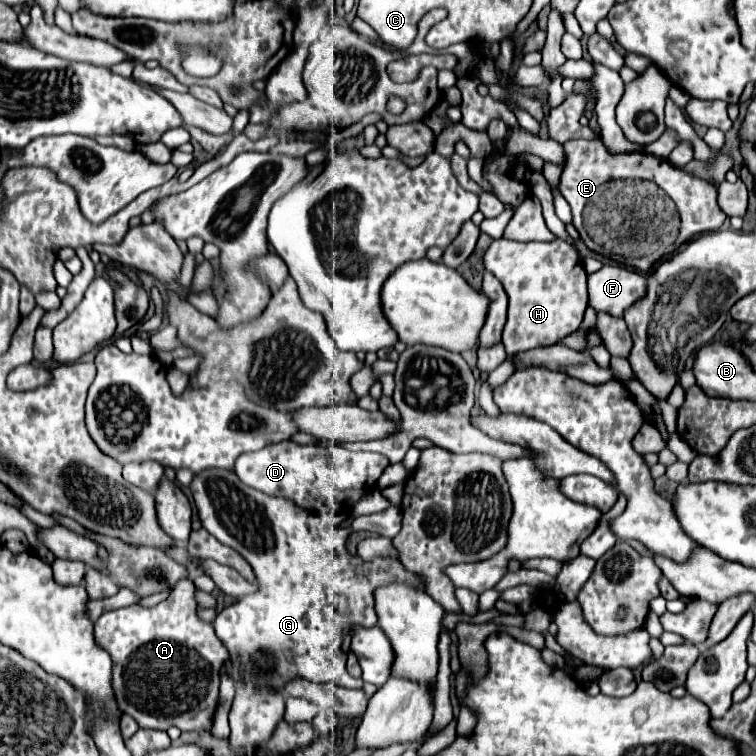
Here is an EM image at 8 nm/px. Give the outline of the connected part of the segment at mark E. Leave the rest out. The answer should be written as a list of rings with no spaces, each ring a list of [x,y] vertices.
[[[573,140],[573,148],[565,148],[565,152],[567,164],[559,190],[571,204],[575,228],[587,248],[613,260],[623,260],[627,266],[651,272],[657,262],[677,252],[691,238],[719,230],[727,218],[717,204],[717,188],[713,184],[673,166],[665,158],[647,152],[609,154],[603,144],[589,140]]]

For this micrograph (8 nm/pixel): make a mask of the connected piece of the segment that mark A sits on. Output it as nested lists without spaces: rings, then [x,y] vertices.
[[[183,578],[175,584],[171,596],[157,606],[127,606],[119,610],[105,612],[95,622],[97,642],[109,650],[113,658],[113,690],[121,712],[131,714],[139,726],[149,726],[155,730],[167,730],[177,726],[181,732],[205,732],[213,726],[217,700],[219,700],[219,678],[221,666],[227,658],[225,646],[221,646],[219,638],[215,636],[213,624],[203,622],[197,616],[199,604],[195,598],[195,584],[191,578]]]

